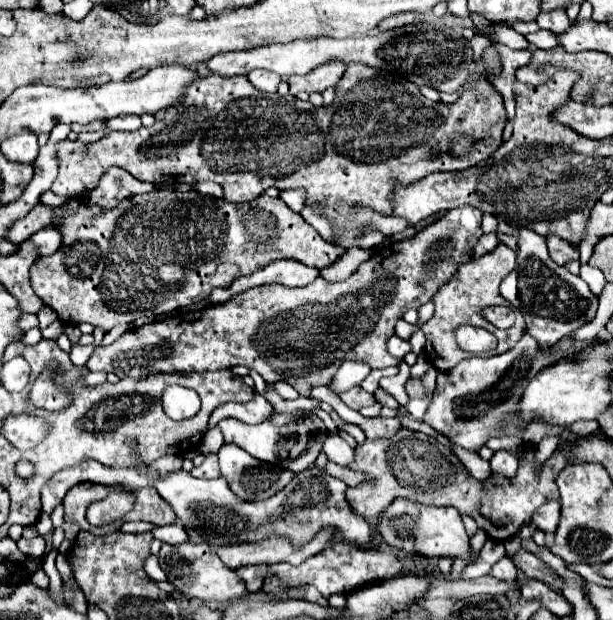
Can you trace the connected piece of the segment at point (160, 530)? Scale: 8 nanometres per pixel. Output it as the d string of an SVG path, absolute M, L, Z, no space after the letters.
M174 523L174 525L168 525L168 527L156 527L152 531L154 539L162 541L162 543L168 543L168 545L178 545L178 543L186 543L188 541L188 533L182 525Z

